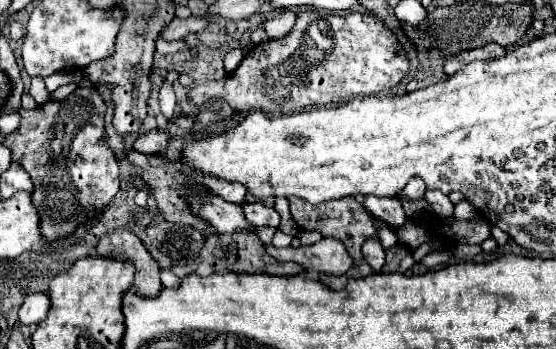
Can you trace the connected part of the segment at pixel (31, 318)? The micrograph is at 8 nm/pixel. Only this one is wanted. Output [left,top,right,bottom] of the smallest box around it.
[18,294,50,326]

